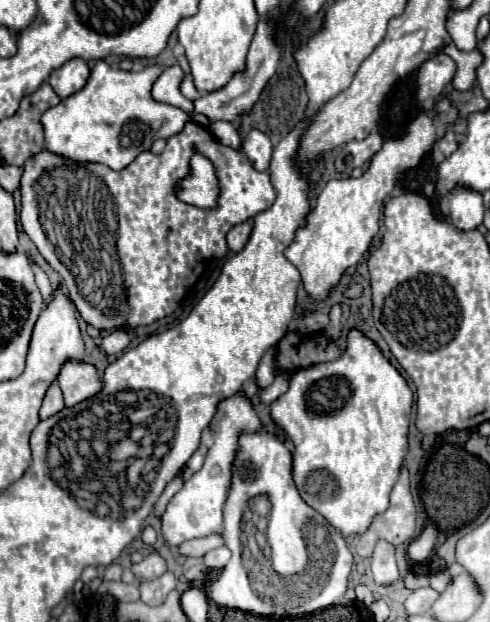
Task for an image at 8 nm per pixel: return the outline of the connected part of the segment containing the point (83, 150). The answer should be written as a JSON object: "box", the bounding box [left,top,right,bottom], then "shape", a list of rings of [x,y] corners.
{"box":[41,61,193,171],"shape":[[[97,61],[87,85],[81,91],[73,93],[71,97],[63,99],[59,105],[55,105],[43,113],[41,125],[43,125],[43,135],[45,135],[45,149],[55,155],[67,157],[71,161],[103,163],[103,165],[111,167],[113,171],[121,171],[131,161],[135,161],[135,157],[139,153],[149,151],[149,147],[155,139],[159,139],[159,137],[167,139],[171,135],[181,133],[183,125],[193,119],[191,113],[183,113],[183,109],[175,109],[171,105],[157,103],[151,97],[151,85],[159,77],[161,71],[163,71],[163,67],[151,65],[139,73],[131,73],[131,71],[123,71],[123,69],[113,69],[105,61]]]}

